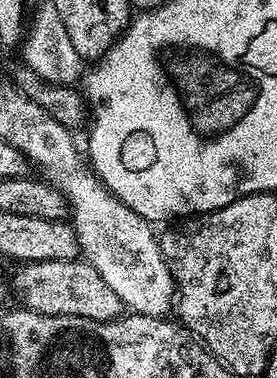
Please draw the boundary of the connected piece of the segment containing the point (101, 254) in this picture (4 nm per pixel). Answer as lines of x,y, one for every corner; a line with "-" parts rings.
96,174
84,181
84,197
72,197
67,203
72,211
71,224
76,230
76,242
83,260
106,279
106,283
113,289
114,295
124,304
125,310
141,313
147,317
168,317
173,312
174,302
177,300
176,281
172,277
170,267
160,250
157,234
152,234
153,226
144,218
139,217
126,203
122,203
112,196
107,187
102,184

